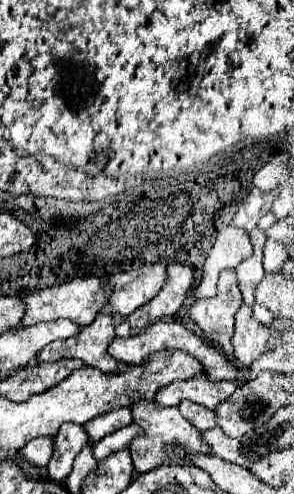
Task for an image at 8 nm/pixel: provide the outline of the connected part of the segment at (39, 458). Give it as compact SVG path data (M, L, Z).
M38 437L34 441L30 441L28 445L24 445L24 449L20 451L22 457L26 457L28 461L46 467L48 459L52 455L52 441L48 437Z

